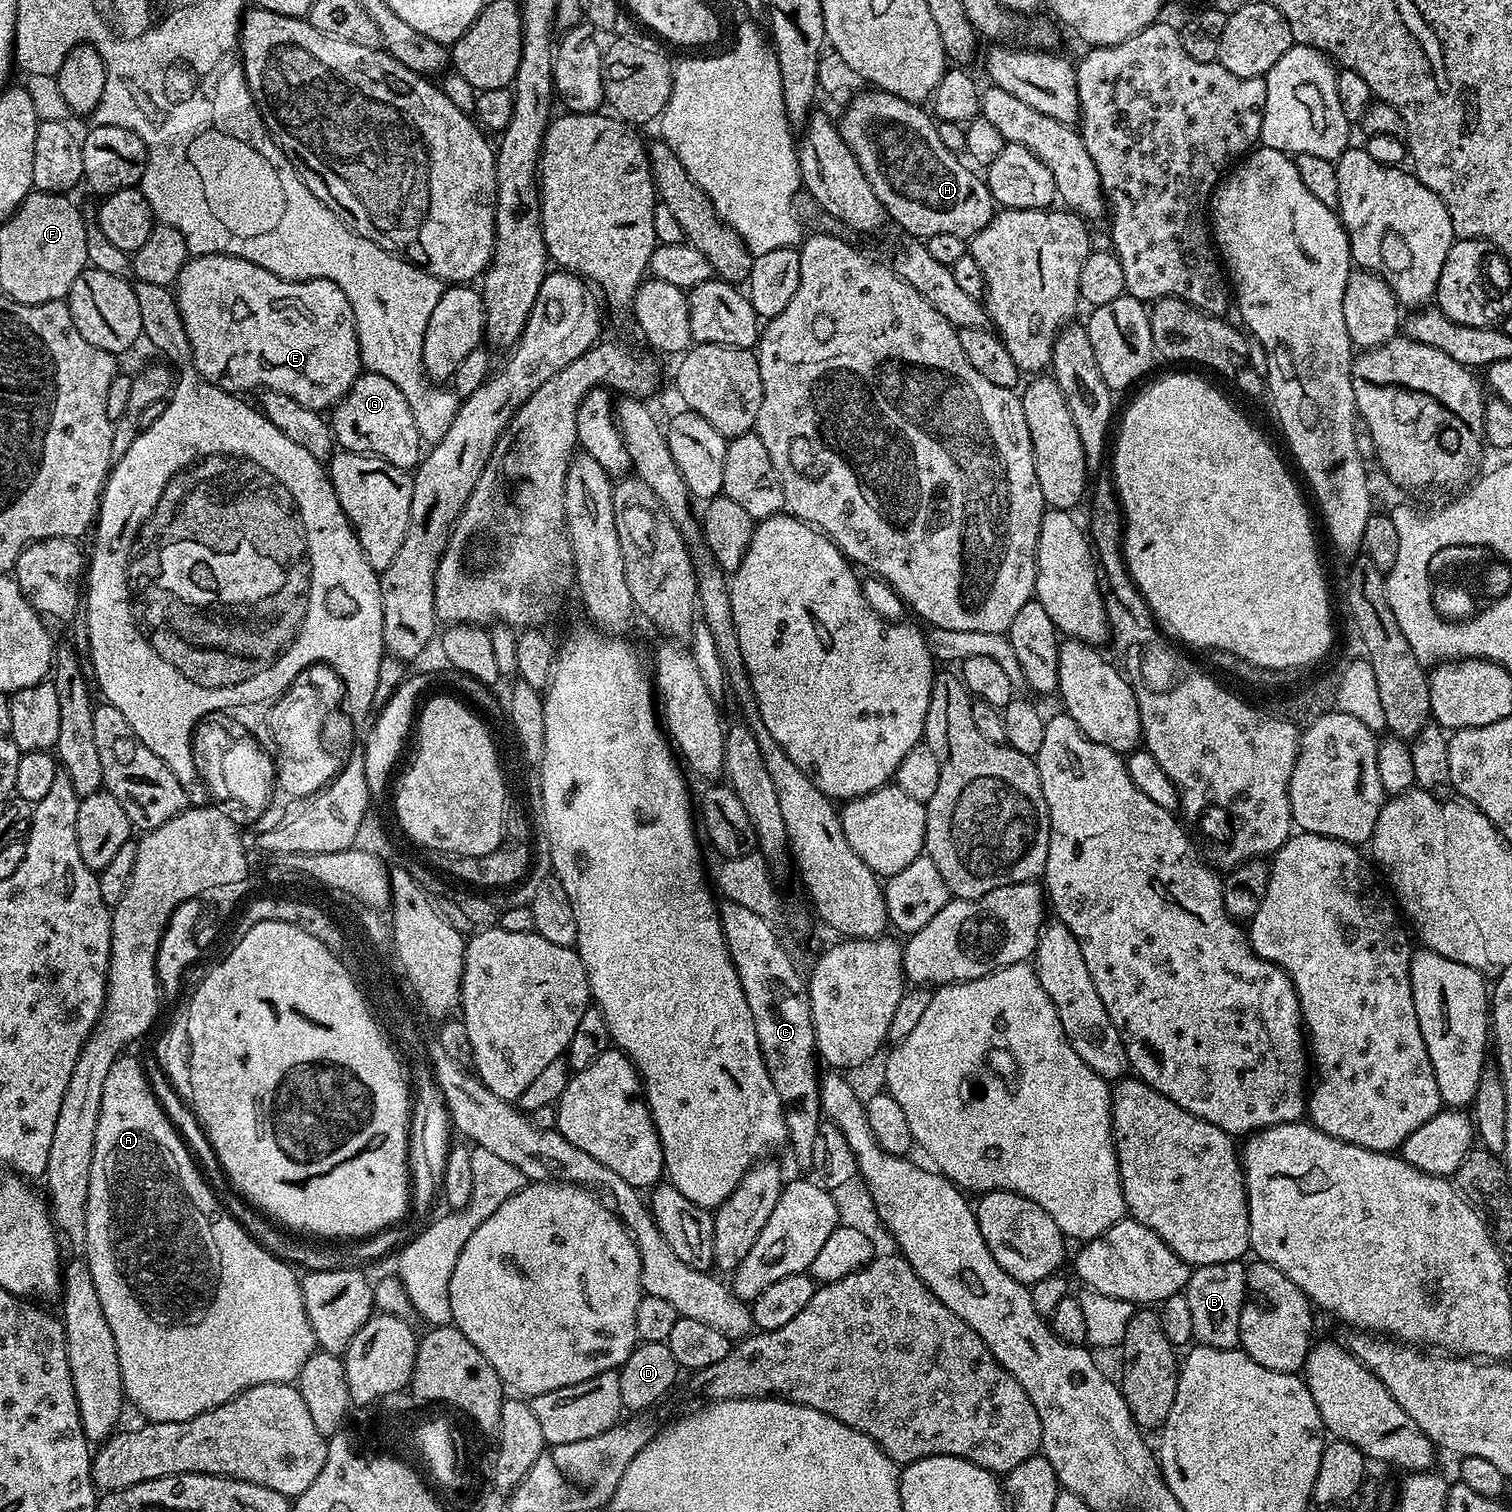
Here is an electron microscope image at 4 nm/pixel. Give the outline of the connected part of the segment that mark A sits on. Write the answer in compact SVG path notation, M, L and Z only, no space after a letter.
M129 1054L121 1055L110 1066L110 1074L106 1074L106 1086L102 1086L102 1110L98 1114L98 1130L94 1134L94 1154L90 1170L90 1194L86 1202L86 1226L84 1227L83 1243L88 1244L86 1263L94 1290L98 1290L98 1302L102 1302L102 1314L106 1314L106 1322L110 1322L110 1334L114 1334L114 1346L118 1346L118 1366L120 1377L124 1383L124 1394L140 1407L145 1421L153 1424L162 1422L186 1422L193 1420L211 1408L217 1408L230 1398L234 1398L242 1390L250 1386L258 1386L266 1382L295 1381L300 1375L306 1358L317 1351L318 1345L314 1338L314 1330L307 1320L304 1309L302 1290L299 1288L301 1277L296 1276L297 1269L281 1260L275 1251L267 1252L226 1209L220 1205L212 1188L200 1177L192 1156L186 1145L180 1141L174 1125L168 1121L164 1108L158 1097L152 1093L152 1084L144 1073L144 1068Z

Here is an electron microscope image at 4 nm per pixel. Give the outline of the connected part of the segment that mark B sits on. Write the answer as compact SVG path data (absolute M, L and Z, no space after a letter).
M1239 1260L1191 1269L1188 1286L1182 1295L1190 1302L1190 1315L1194 1322L1192 1334L1197 1345L1205 1344L1211 1348L1235 1348L1239 1345L1246 1293L1246 1268Z

